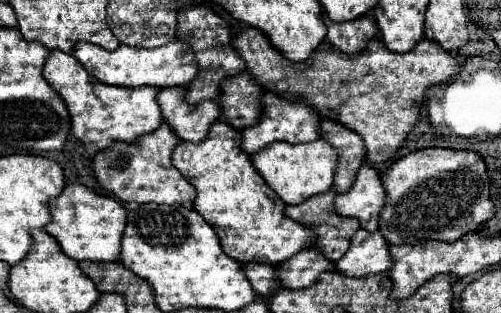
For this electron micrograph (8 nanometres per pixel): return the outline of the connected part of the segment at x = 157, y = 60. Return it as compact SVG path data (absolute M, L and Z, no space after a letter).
M80 41L74 49L74 57L84 65L84 69L102 83L120 85L120 87L140 87L140 85L156 85L156 87L174 87L188 85L198 75L196 53L186 41L170 41L164 47L156 49L136 49L128 45L120 45L116 51L106 51L96 45L88 45Z

